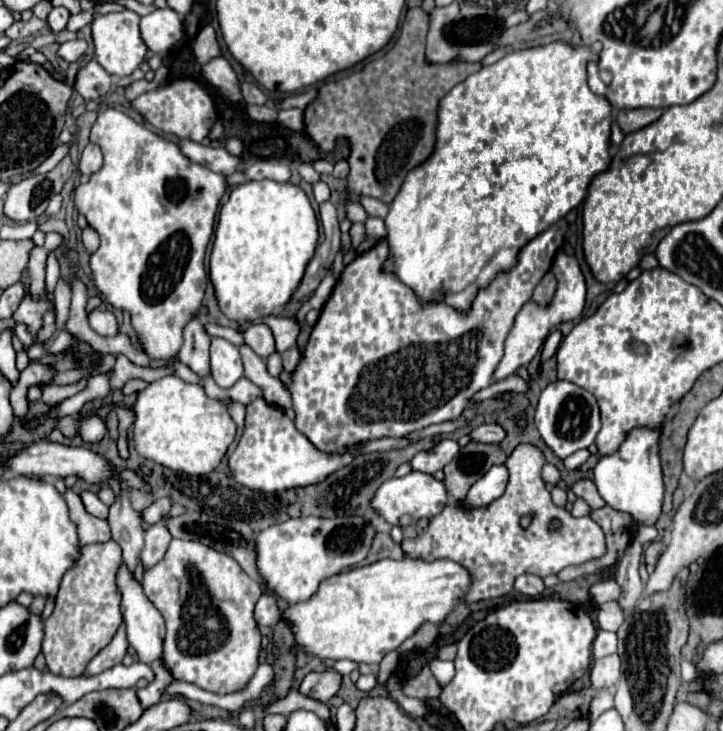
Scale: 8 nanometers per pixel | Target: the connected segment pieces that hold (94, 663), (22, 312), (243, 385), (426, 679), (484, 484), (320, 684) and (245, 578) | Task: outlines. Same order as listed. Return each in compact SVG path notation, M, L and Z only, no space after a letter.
M121 625L121 629L117 631L117 635L113 637L113 641L101 653L97 653L89 661L89 665L85 667L85 673L83 675L85 677L93 677L93 675L99 675L101 671L105 671L105 669L121 663L123 655L127 653L127 647L129 647L129 643L125 639L125 625Z
M27 293L25 299L21 301L19 309L13 313L13 319L17 323L25 323L29 327L29 331L33 333L33 337L37 337L37 329L41 327L41 317L45 311L47 311L47 299L33 301Z
M241 377L231 389L229 389L229 397L247 405L251 403L255 397L261 397L261 389L257 385L253 385L251 381L247 381L247 377Z
M423 669L417 677L403 683L403 691L405 691L405 695L417 697L419 701L425 703L427 699L437 699L439 693L441 693L441 687L435 681L435 677L431 675L431 671Z
M505 465L491 467L467 493L467 497L461 501L463 507L487 507L493 503L497 497L503 495L505 485L507 485L507 469Z
M323 669L323 671L311 671L303 683L299 685L299 691L303 695L309 695L319 701L329 701L341 687L341 673L335 669Z
M173 539L165 557L151 569L145 569L143 589L149 601L159 609L165 619L167 635L163 641L163 665L171 671L175 679L193 683L213 693L233 693L247 685L259 665L261 633L253 617L253 609L263 591L259 583L253 581L233 557L197 541Z

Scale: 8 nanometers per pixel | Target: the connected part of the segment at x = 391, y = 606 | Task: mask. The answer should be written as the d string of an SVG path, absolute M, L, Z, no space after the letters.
M405 555L403 559L381 559L365 567L355 567L351 571L337 573L325 579L319 591L305 603L295 603L285 611L285 619L291 623L297 645L307 653L321 659L351 659L357 663L379 663L387 653L403 645L423 623L441 625L455 607L463 601L473 585L471 573L463 569L457 561L435 559L423 561Z

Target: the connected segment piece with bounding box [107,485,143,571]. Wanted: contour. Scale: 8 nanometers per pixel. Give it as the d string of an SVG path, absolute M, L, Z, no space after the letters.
M121 485L121 495L109 507L107 521L111 525L111 537L123 549L123 561L133 571L137 565L137 557L143 549L143 527L141 515L129 503L129 489L125 485Z

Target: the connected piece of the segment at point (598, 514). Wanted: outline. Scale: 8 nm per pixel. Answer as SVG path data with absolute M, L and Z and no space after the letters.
M601 507L601 509L591 509L591 519L597 521L601 525L601 529L605 531L607 537L607 553L597 559L597 561L589 561L585 565L577 565L577 567L565 567L557 577L561 581L573 581L581 575L591 575L597 573L599 569L605 567L613 567L619 563L619 559L623 557L625 547L631 543L633 539L633 527L635 521L621 511L615 511L611 507Z

